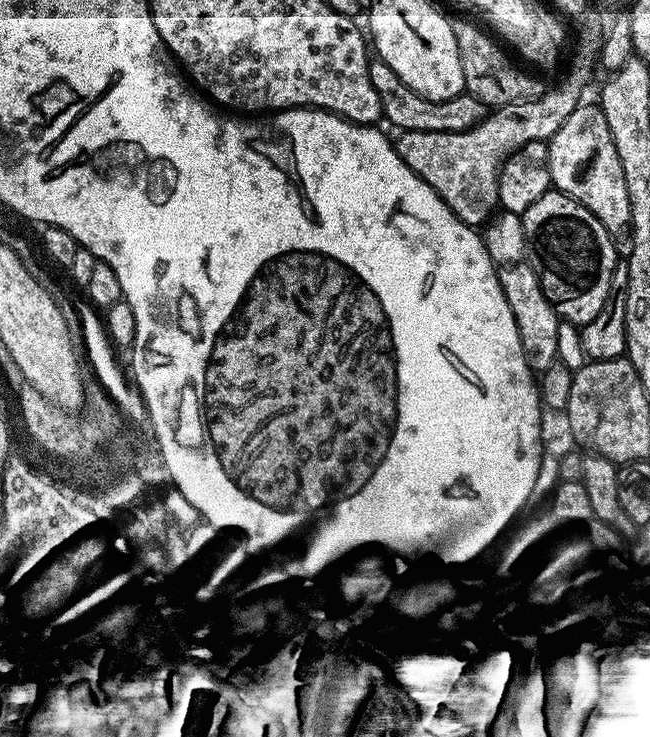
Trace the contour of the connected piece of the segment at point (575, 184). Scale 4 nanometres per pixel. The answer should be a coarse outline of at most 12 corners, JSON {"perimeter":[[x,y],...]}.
{"perimeter":[[581,103],[547,141],[552,188],[608,232],[632,211],[610,126]]}

